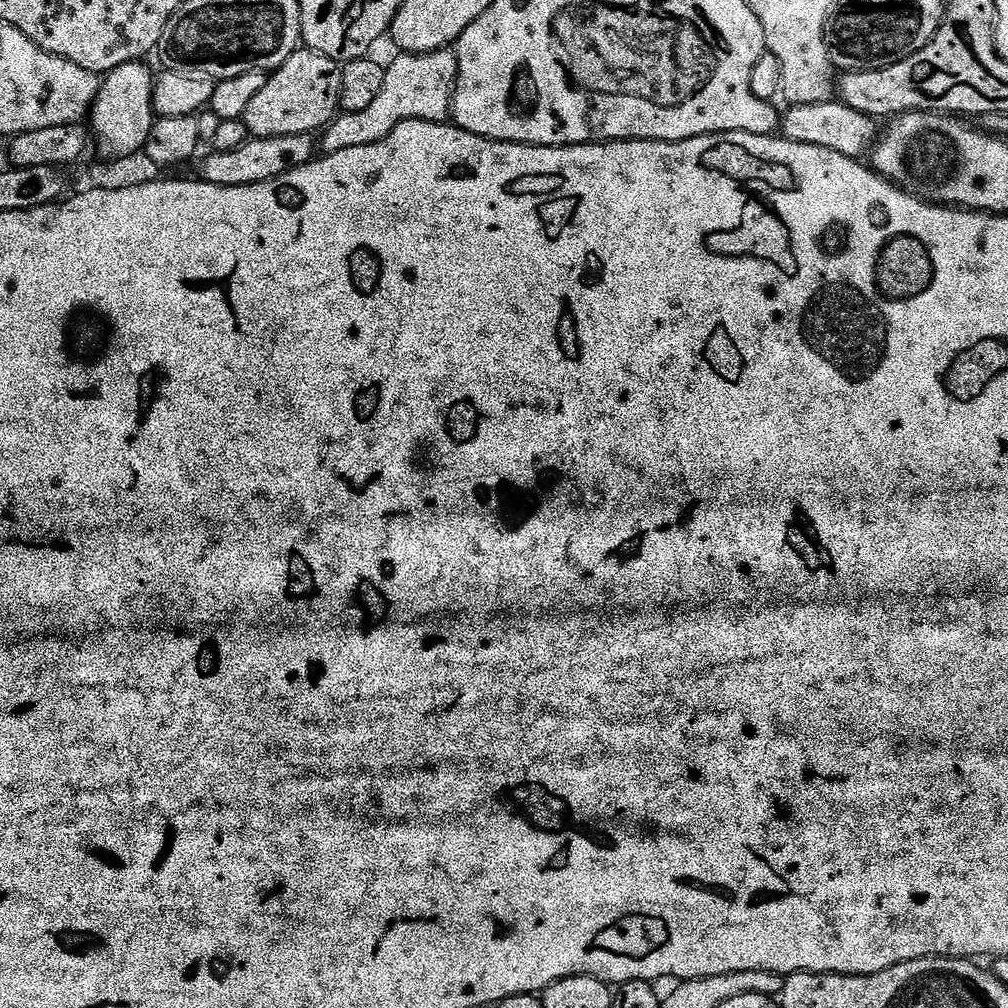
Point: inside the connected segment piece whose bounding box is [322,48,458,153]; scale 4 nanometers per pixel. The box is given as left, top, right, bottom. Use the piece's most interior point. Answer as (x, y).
(419, 86)

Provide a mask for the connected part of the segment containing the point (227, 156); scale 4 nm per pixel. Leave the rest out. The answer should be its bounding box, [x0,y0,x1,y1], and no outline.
[199,134,318,186]

